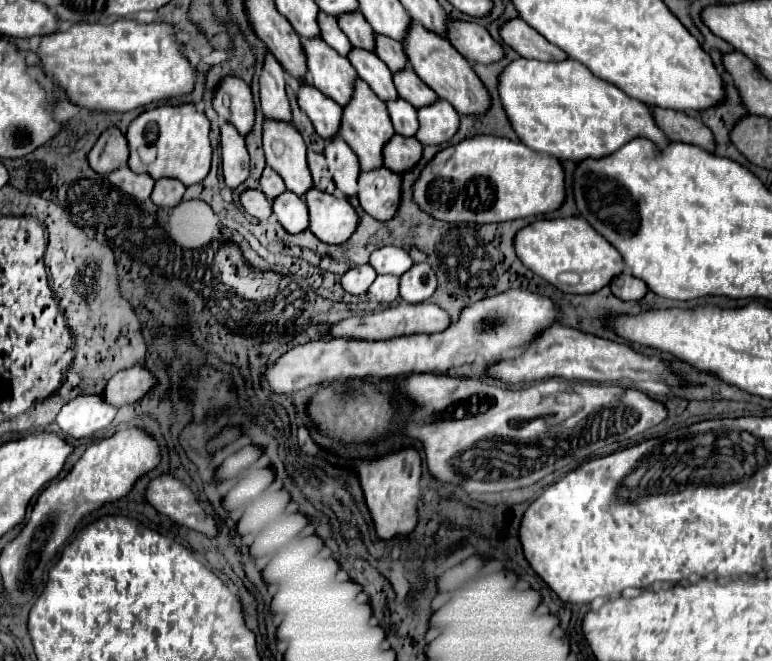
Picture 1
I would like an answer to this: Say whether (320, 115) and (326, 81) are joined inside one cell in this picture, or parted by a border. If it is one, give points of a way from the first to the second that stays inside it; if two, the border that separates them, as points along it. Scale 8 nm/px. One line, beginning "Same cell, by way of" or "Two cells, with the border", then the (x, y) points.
Two cells, with the border (306, 80), (318, 88), (319, 91), (326, 94), (328, 98), (335, 100), (339, 107), (343, 107)

